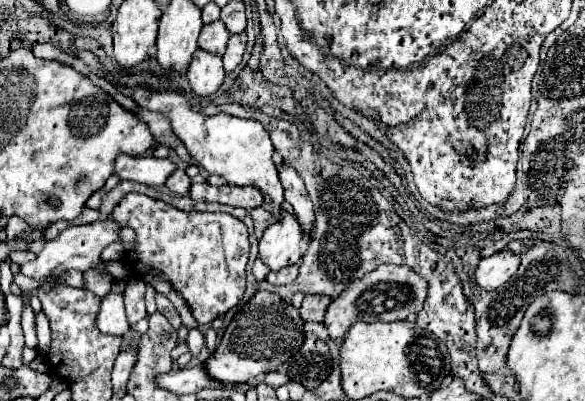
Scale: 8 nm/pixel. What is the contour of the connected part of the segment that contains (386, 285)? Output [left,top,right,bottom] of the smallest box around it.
[323,265,427,341]

